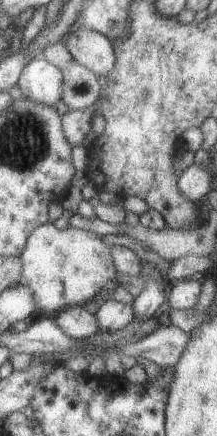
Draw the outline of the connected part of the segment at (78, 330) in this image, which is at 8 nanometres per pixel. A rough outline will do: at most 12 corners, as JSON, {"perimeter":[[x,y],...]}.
{"perimeter":[[84,306],[54,316],[74,339],[89,339],[101,331],[97,314]]}

